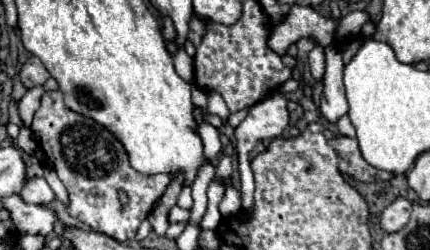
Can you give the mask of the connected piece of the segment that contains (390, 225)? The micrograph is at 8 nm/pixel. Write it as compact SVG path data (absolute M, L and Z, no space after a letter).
M407 198L393 200L381 214L381 228L385 234L399 232L407 222L411 214L411 202Z

